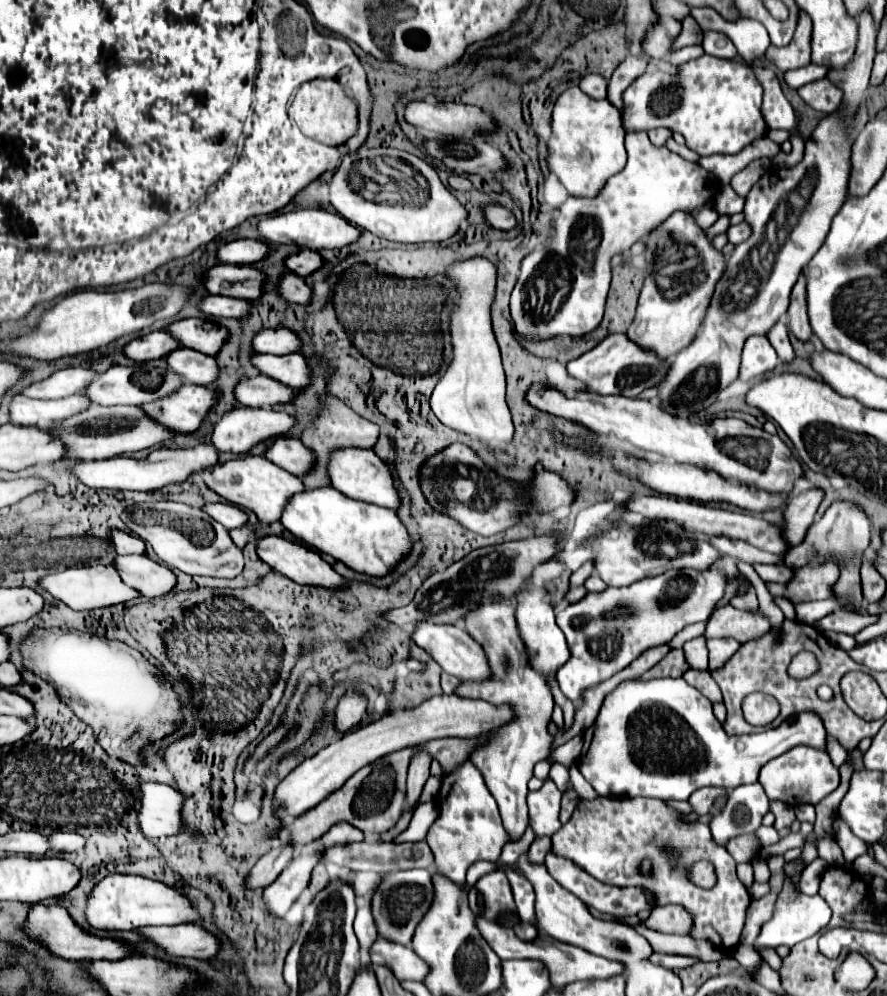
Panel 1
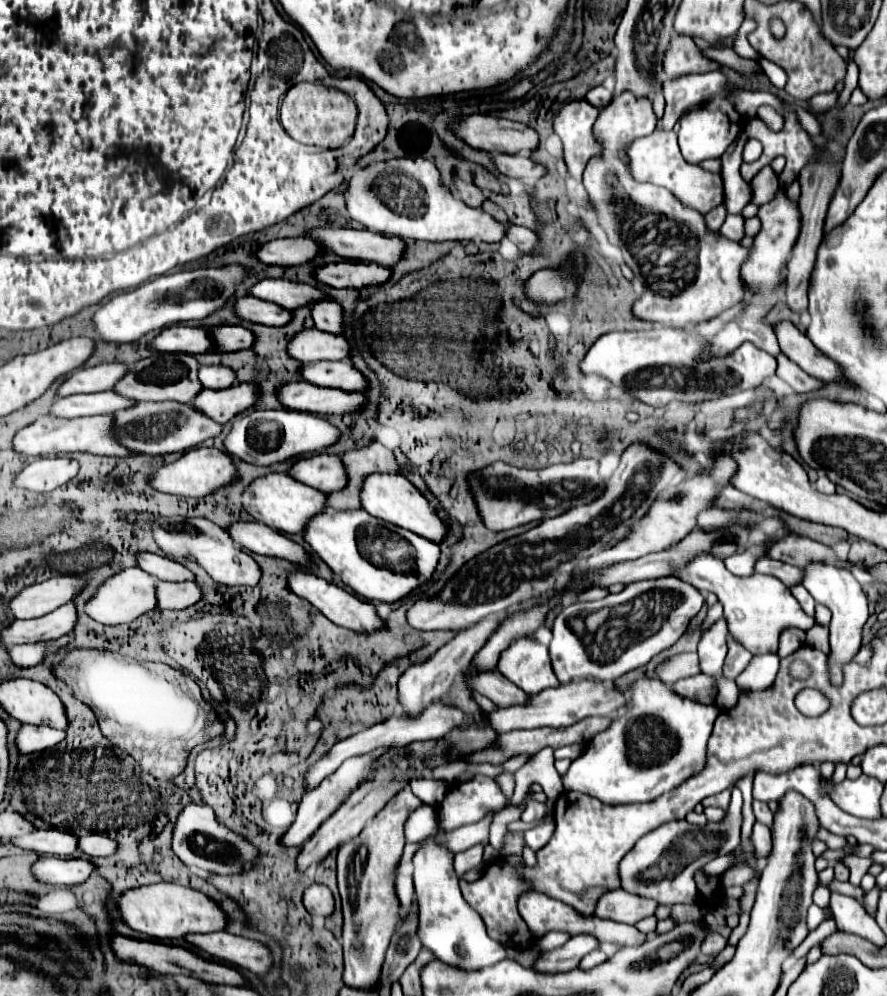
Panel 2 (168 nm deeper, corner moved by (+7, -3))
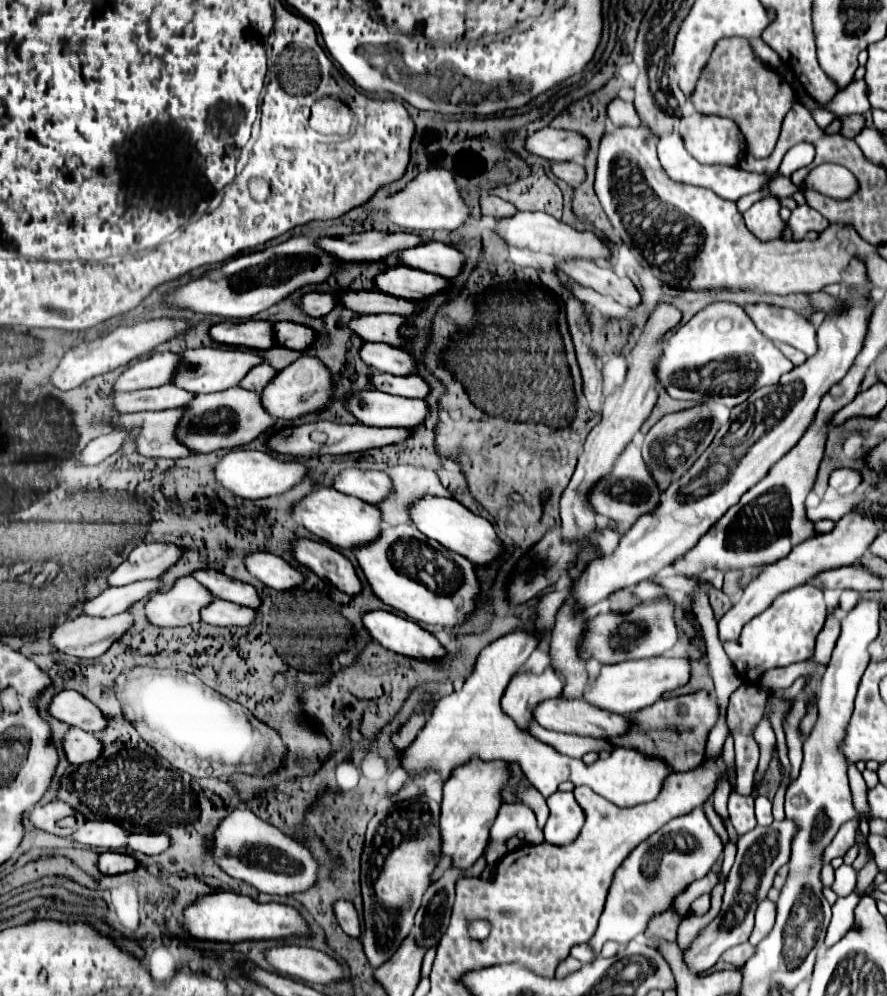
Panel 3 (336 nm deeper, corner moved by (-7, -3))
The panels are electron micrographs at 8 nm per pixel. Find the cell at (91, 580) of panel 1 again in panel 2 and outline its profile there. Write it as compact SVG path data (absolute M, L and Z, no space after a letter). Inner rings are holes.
M130 568L124 570L112 578L108 578L108 582L100 584L96 596L84 606L84 612L88 612L96 622L108 624L108 626L122 626L122 624L130 624L134 620L138 620L140 616L152 612L154 608L158 608L158 598L156 598L156 586L158 586L158 578L140 570L140 568Z

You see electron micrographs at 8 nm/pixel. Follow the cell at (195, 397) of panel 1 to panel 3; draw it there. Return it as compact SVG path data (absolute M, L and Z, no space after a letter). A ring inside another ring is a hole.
M302 354L294 364L280 370L272 378L272 382L268 382L268 386L264 386L264 390L260 392L260 402L274 418L294 420L302 414L320 410L330 398L330 388L332 388L332 380L326 366L318 358Z

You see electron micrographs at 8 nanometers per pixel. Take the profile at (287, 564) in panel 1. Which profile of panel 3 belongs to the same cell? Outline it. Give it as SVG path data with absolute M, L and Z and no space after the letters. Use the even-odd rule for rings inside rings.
M386 610L364 612L362 624L378 644L392 652L422 660L424 658L434 660L444 654L444 648L430 632L426 632L416 622L400 614L392 614Z

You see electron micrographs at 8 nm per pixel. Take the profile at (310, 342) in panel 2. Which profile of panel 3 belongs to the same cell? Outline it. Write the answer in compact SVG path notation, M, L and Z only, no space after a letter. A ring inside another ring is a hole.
M364 342L360 346L360 358L362 362L372 368L372 370L380 370L380 372L388 372L394 376L406 376L412 374L414 368L414 360L412 356L402 350L402 348L394 348L388 344L368 344Z

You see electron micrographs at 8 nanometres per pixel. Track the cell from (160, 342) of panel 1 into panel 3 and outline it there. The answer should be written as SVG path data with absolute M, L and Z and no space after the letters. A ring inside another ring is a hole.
M248 320L242 324L220 322L210 328L210 338L216 344L232 348L250 348L250 350L268 350L274 346L272 324Z

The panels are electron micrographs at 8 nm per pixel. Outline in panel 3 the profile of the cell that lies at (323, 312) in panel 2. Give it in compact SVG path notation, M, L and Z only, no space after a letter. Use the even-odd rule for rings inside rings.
M362 314L354 316L350 322L346 322L348 330L354 330L356 336L360 336L366 342L386 342L390 346L402 346L404 338L400 338L398 328L404 324L402 316L394 314Z

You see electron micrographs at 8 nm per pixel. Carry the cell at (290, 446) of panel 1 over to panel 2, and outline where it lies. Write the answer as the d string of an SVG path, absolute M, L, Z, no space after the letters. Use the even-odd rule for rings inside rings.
M316 454L312 458L298 460L288 474L298 482L304 482L326 494L338 492L348 486L344 462L338 456L330 454Z

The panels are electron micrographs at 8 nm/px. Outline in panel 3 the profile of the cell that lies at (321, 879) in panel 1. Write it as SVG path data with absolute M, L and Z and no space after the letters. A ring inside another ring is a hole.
M336 900L332 904L332 910L334 910L334 916L336 916L340 928L348 936L354 936L354 938L360 938L362 936L360 922L358 922L358 914L356 914L356 908L354 908L352 902L348 902L348 900Z

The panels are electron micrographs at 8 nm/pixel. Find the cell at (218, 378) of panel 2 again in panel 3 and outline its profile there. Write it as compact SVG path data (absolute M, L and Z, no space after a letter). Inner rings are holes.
M258 364L258 366L254 366L254 368L244 376L244 380L240 380L238 386L244 388L244 390L256 390L256 392L260 392L274 374L276 374L276 370L272 370L272 366L268 366L268 364Z

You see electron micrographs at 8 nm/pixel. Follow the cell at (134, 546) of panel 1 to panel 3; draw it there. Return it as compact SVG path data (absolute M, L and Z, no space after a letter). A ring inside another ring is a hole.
M214 570L192 572L192 576L200 584L204 584L204 588L208 588L210 594L216 596L216 598L224 598L224 600L230 600L230 602L236 602L236 604L242 604L242 606L248 606L248 608L260 606L258 594L256 594L254 586L250 586L250 584L244 584L240 580L234 580L226 574L214 572Z

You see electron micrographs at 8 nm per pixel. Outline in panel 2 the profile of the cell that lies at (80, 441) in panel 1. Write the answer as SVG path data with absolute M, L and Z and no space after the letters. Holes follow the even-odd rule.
M174 400L140 402L138 406L134 406L134 410L122 410L122 414L116 414L116 418L122 430L122 442L126 442L130 450L150 456L186 452L206 442L208 438L216 438L222 432L222 424L214 422L212 418L208 418L190 404L180 404Z

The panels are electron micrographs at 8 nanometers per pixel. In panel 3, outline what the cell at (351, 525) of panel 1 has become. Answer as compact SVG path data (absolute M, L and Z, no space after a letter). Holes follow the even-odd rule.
M394 526L394 528L386 528L380 532L380 536L372 542L366 542L366 544L360 544L354 548L354 556L356 556L356 562L360 566L360 570L364 572L372 592L388 606L400 610L402 614L406 614L408 618L412 620L418 620L418 622L426 622L426 624L444 624L444 626L452 626L452 624L458 624L462 622L470 610L474 608L474 598L478 594L478 582L476 582L476 576L474 576L474 568L472 568L472 562L466 560L464 556L458 556L458 554L450 554L448 552L448 558L454 558L454 564L460 568L460 582L456 586L456 590L452 594L440 594L440 592L432 592L428 590L420 580L414 580L410 578L408 574L400 572L398 568L394 568L392 564L392 544L396 540L408 540L408 538L414 538L414 540L422 540L426 542L428 546L438 546L438 542L430 542L428 538L424 538L424 534L418 532L418 528L414 526Z

